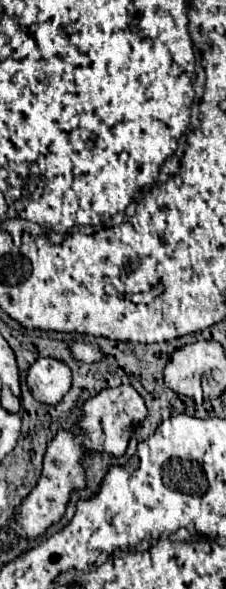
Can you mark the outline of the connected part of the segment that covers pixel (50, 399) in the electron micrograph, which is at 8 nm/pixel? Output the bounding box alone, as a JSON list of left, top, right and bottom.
[28,358,70,404]

